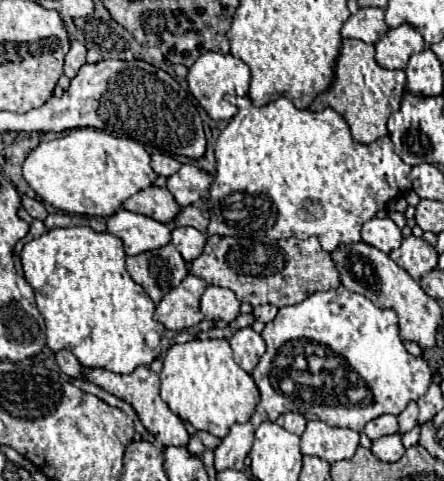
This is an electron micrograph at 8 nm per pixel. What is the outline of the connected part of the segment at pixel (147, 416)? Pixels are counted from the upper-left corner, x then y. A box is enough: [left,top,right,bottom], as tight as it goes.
[83,366,189,446]

